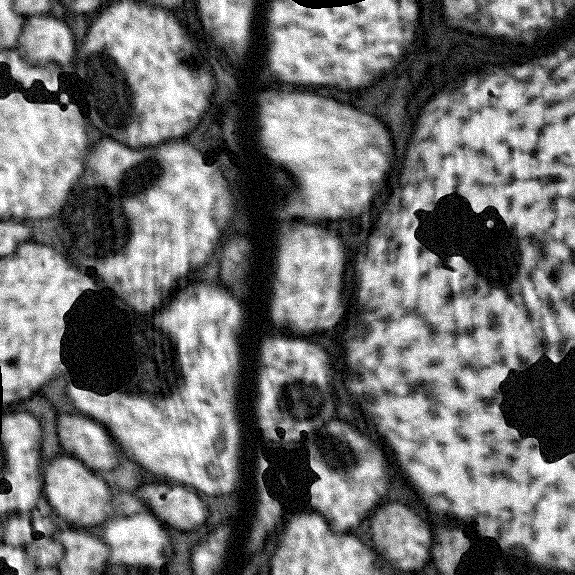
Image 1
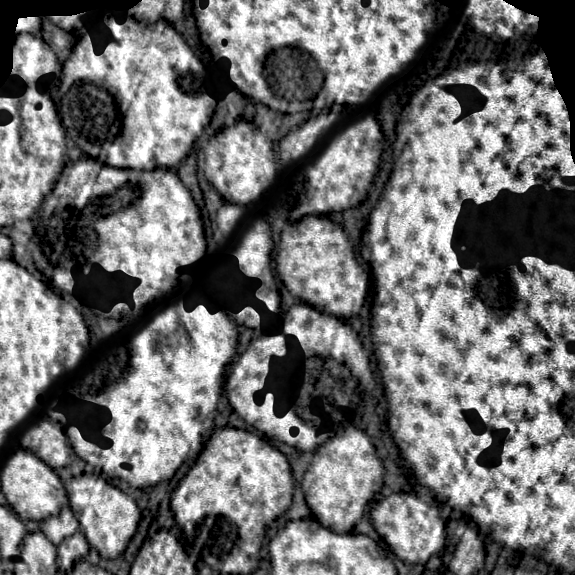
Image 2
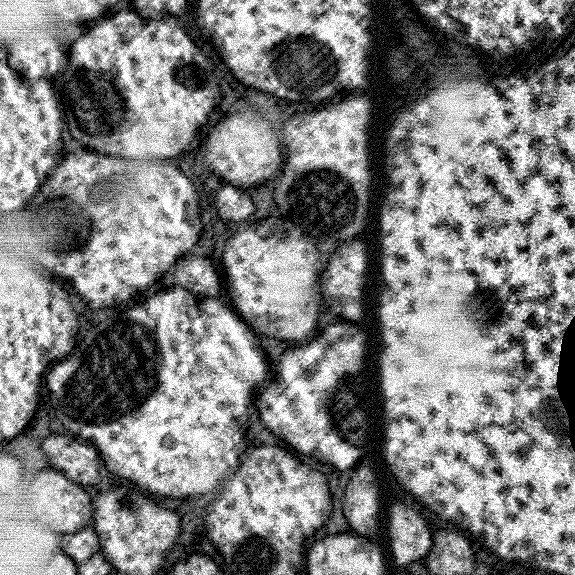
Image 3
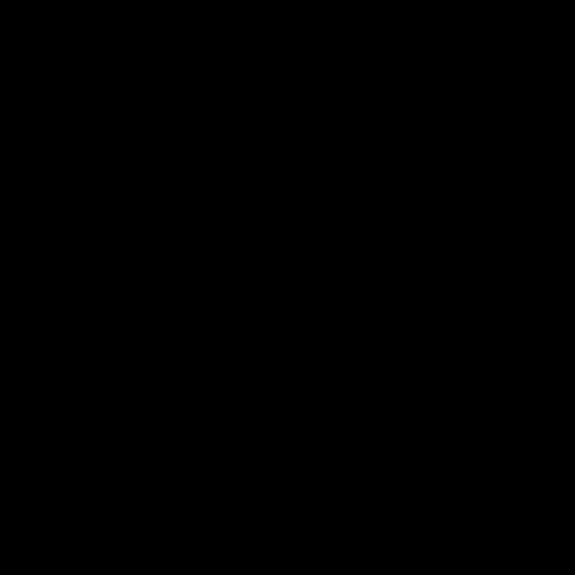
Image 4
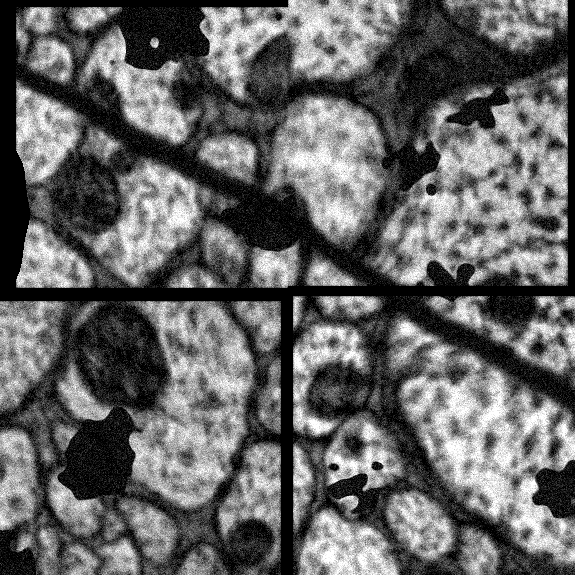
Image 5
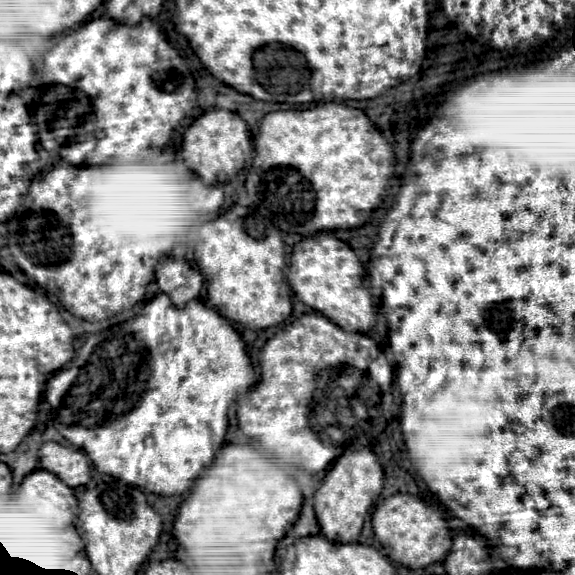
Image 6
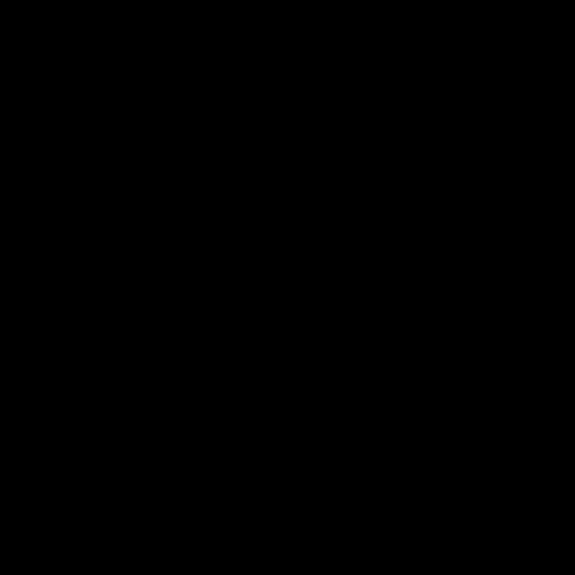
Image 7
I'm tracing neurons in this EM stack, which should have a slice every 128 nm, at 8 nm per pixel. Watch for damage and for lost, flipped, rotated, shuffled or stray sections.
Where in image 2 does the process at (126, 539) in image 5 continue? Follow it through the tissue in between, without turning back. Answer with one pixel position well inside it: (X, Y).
(72, 550)

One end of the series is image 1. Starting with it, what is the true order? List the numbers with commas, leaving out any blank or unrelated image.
1, 5, 2, 3, 6

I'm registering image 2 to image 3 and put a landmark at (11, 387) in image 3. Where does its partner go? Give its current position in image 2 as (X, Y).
(20, 405)

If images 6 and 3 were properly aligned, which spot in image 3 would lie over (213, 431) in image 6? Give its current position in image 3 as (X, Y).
(233, 433)

